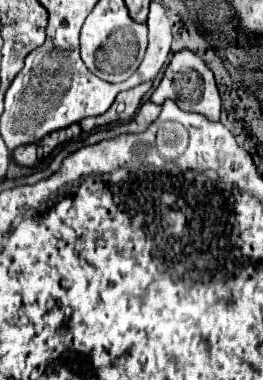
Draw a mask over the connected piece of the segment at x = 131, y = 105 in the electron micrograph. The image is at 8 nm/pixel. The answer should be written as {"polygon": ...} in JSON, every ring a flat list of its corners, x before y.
{"polygon":[[152,82,148,84,140,84,132,90,126,90,118,96,118,102,122,102,126,106,126,110,120,114,120,120,132,120,132,116,136,114,136,110,140,108,140,100,144,98,144,94,152,88]]}

